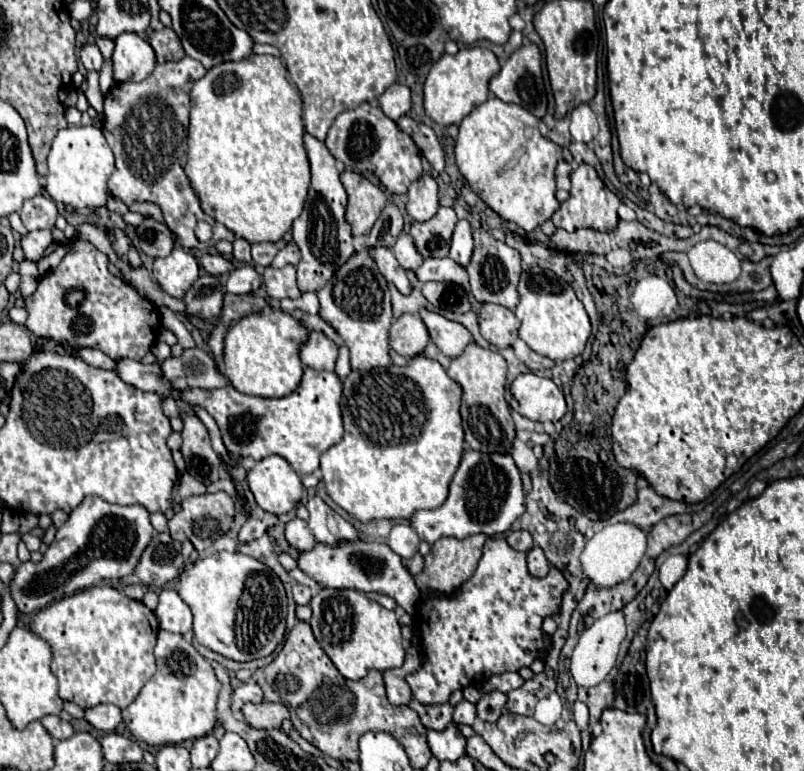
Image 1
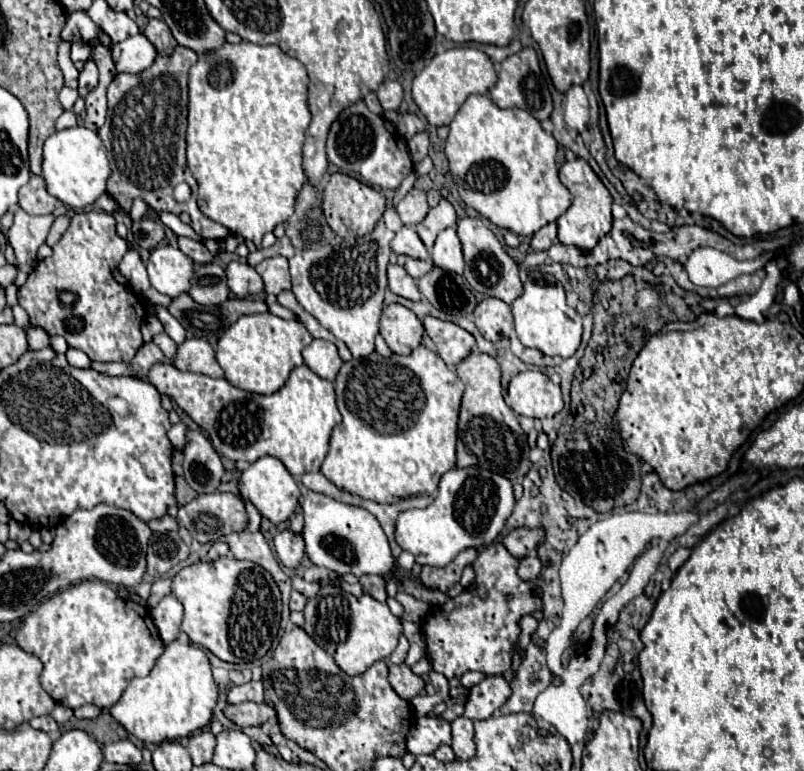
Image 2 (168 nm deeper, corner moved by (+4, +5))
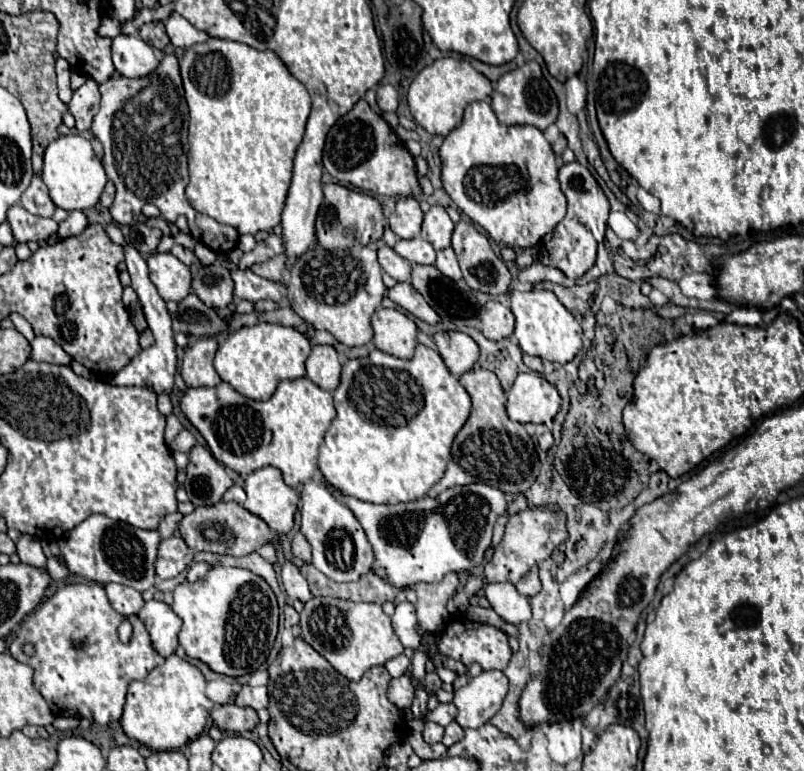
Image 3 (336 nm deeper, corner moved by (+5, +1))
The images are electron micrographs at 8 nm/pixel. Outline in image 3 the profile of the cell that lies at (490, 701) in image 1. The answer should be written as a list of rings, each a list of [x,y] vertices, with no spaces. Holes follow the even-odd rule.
[[[481,671],[467,685],[455,689],[453,705],[457,707],[455,721],[467,727],[485,725],[501,707],[507,695],[507,677],[501,671]]]

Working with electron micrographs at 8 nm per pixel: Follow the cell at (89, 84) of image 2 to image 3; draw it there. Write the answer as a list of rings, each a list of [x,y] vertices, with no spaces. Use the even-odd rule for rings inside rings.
[[[87,79],[85,85],[81,85],[73,93],[73,99],[69,101],[69,113],[75,117],[77,131],[89,131],[97,111],[99,111],[99,85]]]

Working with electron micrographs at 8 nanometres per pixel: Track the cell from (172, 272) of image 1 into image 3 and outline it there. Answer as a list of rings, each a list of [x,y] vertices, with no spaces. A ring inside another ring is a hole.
[[[151,253],[149,275],[163,301],[181,301],[191,289],[191,271],[171,253]]]

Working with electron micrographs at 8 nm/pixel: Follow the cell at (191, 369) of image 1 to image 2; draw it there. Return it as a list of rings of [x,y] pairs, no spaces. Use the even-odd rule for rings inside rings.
[[[186,339],[174,357],[174,365],[180,371],[192,371],[192,373],[202,373],[208,377],[224,377],[222,367],[216,363],[214,349],[206,339]]]

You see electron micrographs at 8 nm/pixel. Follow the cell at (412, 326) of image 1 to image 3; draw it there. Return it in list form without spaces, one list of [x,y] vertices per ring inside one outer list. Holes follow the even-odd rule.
[[[379,307],[371,315],[373,343],[379,351],[393,357],[411,359],[417,345],[417,327],[415,323],[397,309]]]

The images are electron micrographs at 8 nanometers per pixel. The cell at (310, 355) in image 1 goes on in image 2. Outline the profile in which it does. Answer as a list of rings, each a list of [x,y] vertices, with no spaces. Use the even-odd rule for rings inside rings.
[[[314,339],[304,351],[302,351],[304,363],[320,377],[334,381],[336,373],[342,365],[342,359],[338,357],[336,345],[324,339]]]

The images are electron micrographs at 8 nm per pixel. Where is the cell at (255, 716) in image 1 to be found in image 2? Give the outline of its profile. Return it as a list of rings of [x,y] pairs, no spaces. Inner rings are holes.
[[[240,703],[240,705],[226,705],[224,709],[226,717],[234,721],[238,727],[250,727],[250,725],[262,725],[270,717],[276,717],[274,707],[268,703]]]

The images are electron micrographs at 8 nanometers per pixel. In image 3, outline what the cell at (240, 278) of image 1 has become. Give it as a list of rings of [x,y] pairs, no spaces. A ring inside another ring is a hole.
[[[233,269],[231,277],[235,281],[235,297],[247,299],[247,301],[261,301],[261,299],[271,299],[275,303],[285,303],[287,297],[287,287],[281,281],[269,281],[263,279],[249,269]]]

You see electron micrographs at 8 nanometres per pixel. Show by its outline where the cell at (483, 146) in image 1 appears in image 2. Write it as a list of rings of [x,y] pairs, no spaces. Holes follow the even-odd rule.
[[[470,95],[450,123],[450,135],[446,139],[444,151],[450,161],[450,173],[462,201],[468,207],[474,207],[500,229],[510,229],[516,235],[530,237],[546,223],[556,221],[572,201],[570,191],[558,179],[556,139],[544,133],[540,121],[524,109],[500,109],[488,95]]]

